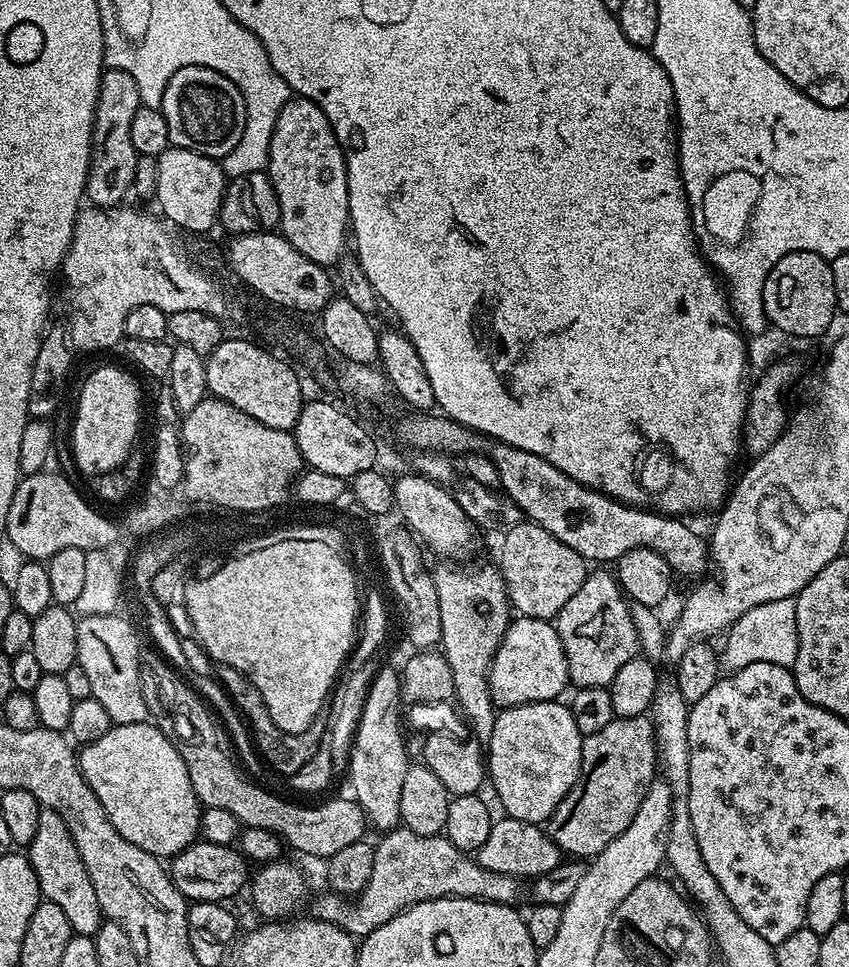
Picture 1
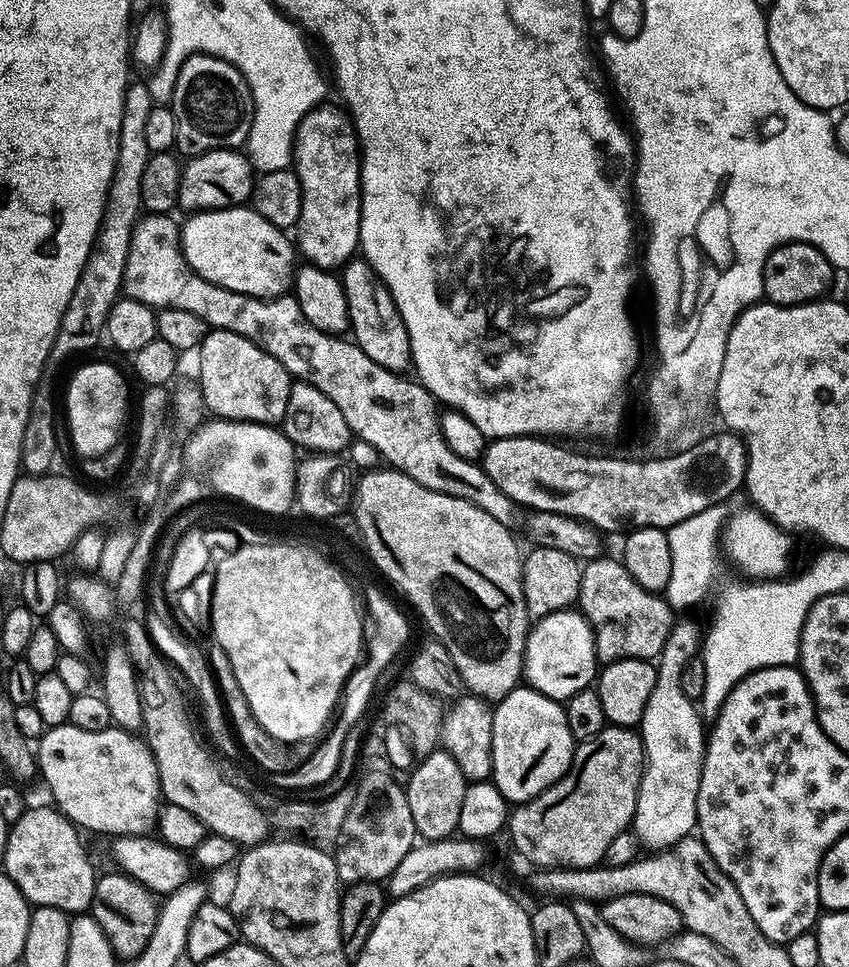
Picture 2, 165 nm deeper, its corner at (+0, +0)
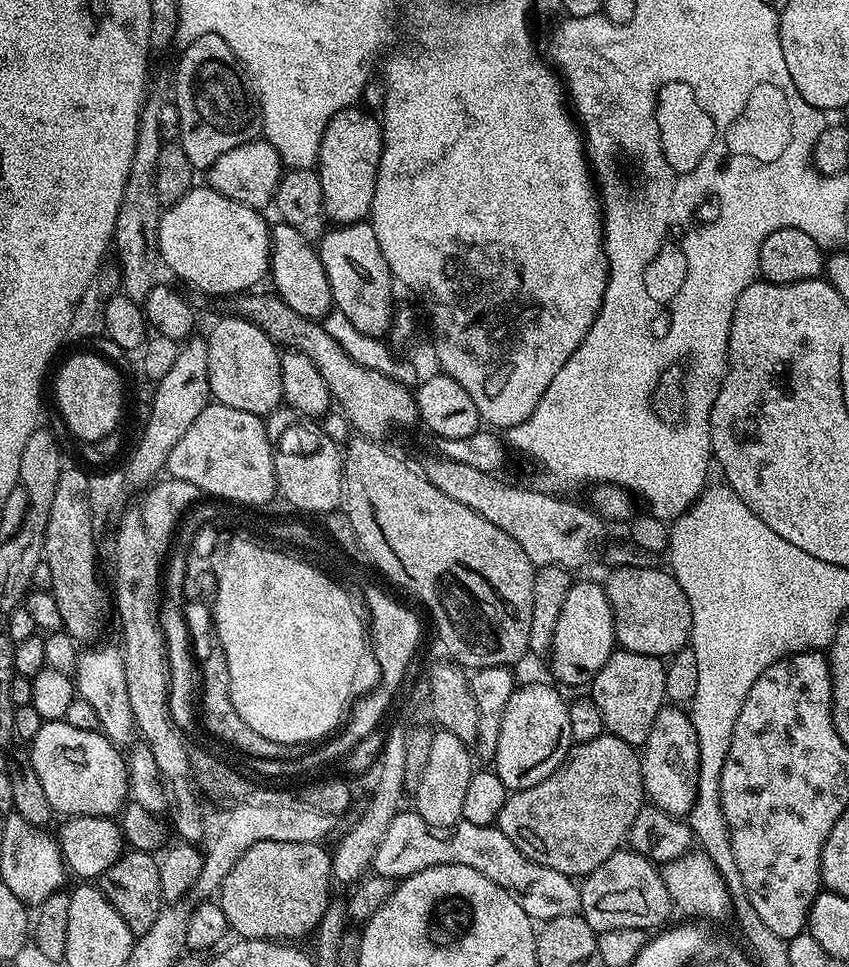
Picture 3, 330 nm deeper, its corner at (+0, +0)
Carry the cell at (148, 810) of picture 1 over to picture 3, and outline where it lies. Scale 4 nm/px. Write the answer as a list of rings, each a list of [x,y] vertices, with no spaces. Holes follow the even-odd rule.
[[[64,719],[50,720],[34,734],[30,751],[53,813],[64,812],[65,817],[115,817],[129,799],[127,759],[99,730],[78,730]]]

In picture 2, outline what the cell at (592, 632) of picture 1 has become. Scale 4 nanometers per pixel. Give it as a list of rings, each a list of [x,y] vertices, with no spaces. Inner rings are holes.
[[[597,558],[587,561],[583,565],[584,573],[580,583],[579,611],[588,619],[588,625],[594,634],[594,646],[596,647],[596,659],[601,665],[613,664],[616,660],[626,658],[638,658],[639,660],[655,661],[660,651],[666,646],[666,638],[670,634],[674,623],[674,609],[663,595],[655,592],[645,592],[634,578],[624,568],[619,559],[604,560]]]

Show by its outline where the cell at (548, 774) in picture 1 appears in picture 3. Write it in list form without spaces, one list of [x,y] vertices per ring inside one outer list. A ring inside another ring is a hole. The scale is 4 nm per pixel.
[[[551,683],[548,684],[528,684],[525,688],[524,685],[517,687],[506,706],[506,714],[502,714],[502,730],[498,730],[498,750],[494,770],[512,792],[521,792],[530,786],[538,786],[546,778],[550,778],[550,774],[554,774],[554,770],[568,757],[573,747],[568,704],[555,692],[557,689]]]

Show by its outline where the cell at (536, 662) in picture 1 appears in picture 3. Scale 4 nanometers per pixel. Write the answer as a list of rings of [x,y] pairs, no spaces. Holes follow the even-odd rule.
[[[577,579],[566,594],[566,602],[562,602],[562,614],[558,614],[558,626],[554,626],[554,642],[550,653],[553,676],[551,679],[557,685],[591,685],[598,670],[606,666],[616,647],[612,607],[608,595],[604,593],[604,584]]]

